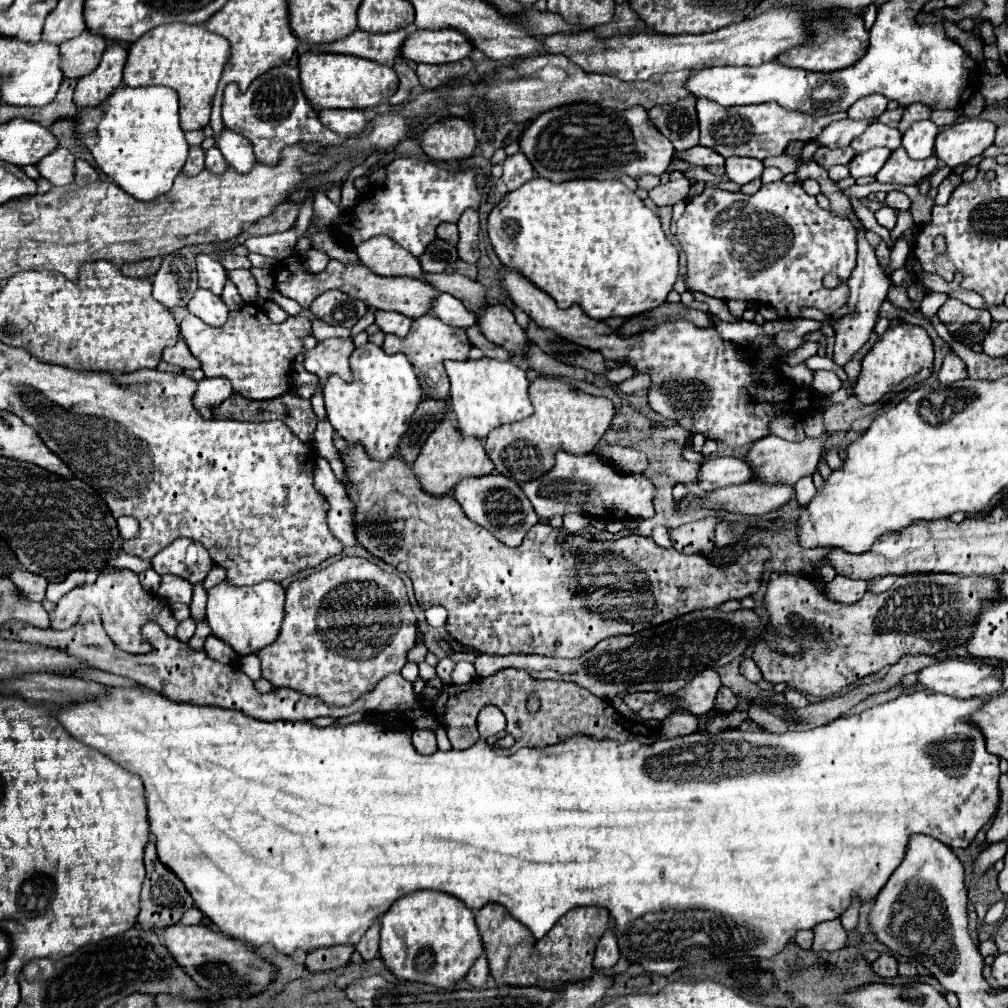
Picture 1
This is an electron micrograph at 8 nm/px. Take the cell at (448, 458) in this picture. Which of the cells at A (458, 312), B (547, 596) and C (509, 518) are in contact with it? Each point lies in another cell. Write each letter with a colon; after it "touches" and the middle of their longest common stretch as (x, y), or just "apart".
A: apart
B: touches (422, 486)
C: touches (470, 476)

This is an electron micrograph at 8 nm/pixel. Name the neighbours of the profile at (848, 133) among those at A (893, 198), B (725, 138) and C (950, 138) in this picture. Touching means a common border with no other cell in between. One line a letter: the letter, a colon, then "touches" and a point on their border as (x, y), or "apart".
A: apart
B: touches (830, 123)
C: apart

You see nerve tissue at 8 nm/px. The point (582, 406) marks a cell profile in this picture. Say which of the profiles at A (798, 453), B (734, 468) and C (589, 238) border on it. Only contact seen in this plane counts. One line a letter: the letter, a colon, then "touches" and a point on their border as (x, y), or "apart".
A: apart
B: apart
C: apart

